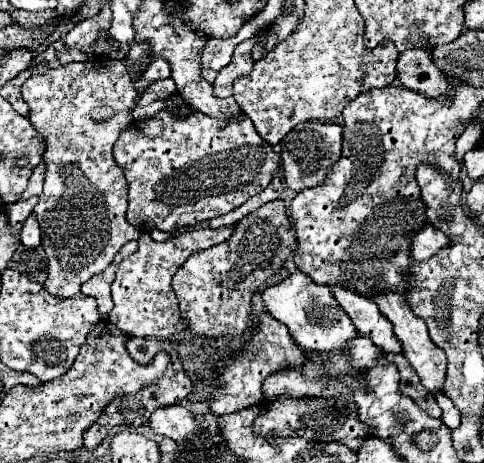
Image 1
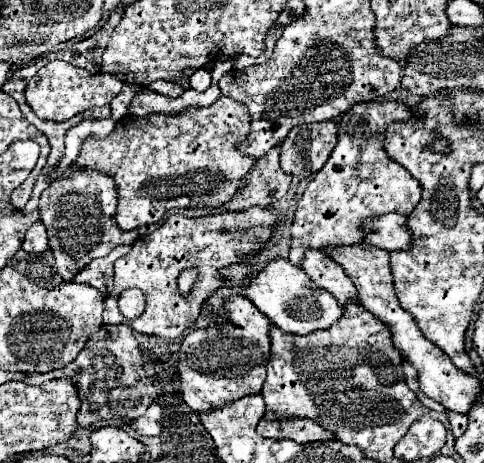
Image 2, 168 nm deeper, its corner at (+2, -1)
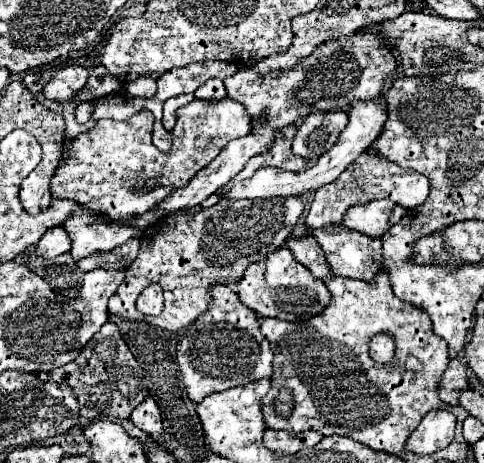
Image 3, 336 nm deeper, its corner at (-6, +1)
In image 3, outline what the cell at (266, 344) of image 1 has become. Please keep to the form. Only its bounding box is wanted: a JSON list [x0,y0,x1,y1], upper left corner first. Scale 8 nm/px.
[176,286,274,404]

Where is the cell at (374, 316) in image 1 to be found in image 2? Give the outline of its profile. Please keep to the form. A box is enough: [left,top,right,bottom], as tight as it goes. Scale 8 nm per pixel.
[302,250,358,304]

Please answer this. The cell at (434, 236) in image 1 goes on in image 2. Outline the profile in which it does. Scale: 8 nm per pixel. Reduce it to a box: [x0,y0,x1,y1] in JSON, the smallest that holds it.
[360,212,412,252]

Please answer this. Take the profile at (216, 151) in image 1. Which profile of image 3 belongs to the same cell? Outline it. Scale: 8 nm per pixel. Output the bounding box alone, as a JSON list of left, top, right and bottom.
[52,96,250,222]

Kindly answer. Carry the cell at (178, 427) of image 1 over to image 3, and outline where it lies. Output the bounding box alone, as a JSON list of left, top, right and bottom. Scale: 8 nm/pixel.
[130,398,162,436]

